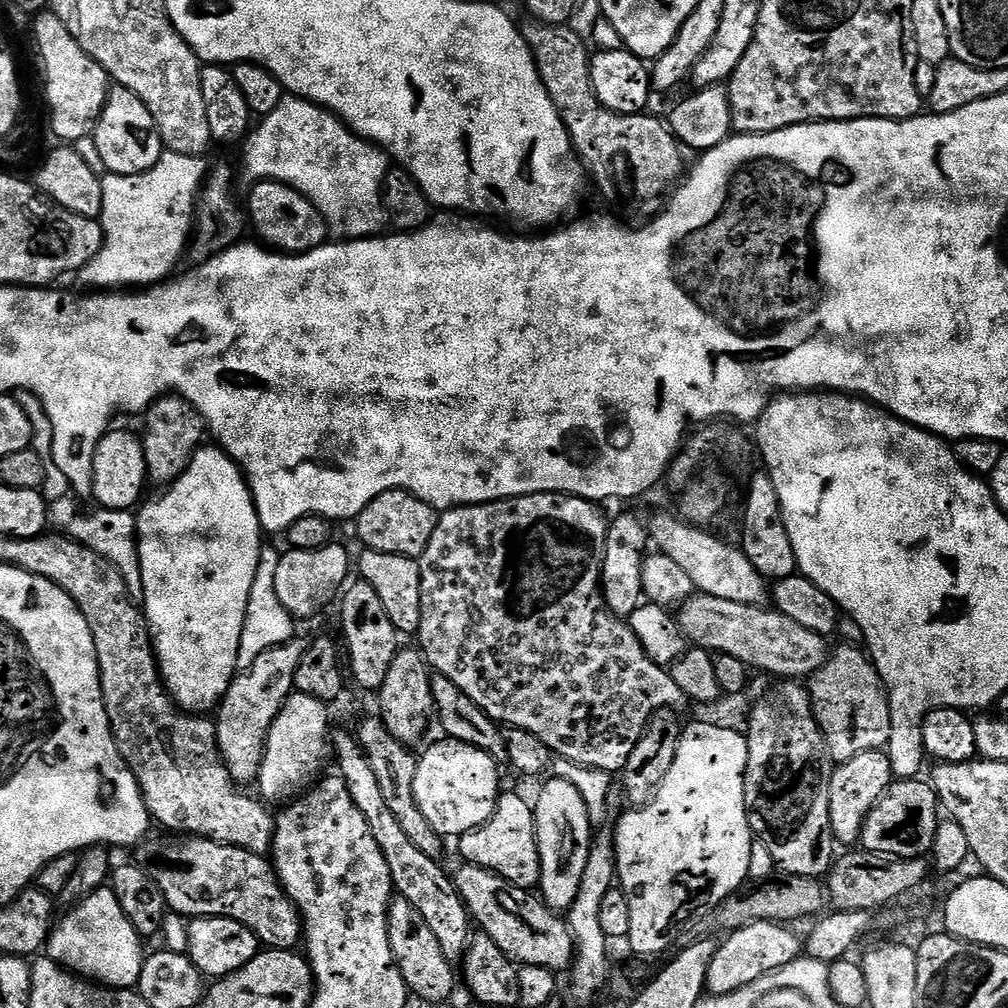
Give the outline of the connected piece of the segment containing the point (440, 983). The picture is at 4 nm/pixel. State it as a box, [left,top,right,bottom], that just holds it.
[388,898,456,1004]

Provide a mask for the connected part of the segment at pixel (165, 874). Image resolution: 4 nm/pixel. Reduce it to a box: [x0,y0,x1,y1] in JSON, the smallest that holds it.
[139,836,302,949]

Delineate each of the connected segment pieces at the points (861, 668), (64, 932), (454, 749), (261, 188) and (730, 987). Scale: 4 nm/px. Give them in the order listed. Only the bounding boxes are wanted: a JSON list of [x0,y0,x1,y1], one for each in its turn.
[[806,648,890,765],[46,887,146,989],[412,738,502,838],[247,182,329,254],[707,922,802,996]]

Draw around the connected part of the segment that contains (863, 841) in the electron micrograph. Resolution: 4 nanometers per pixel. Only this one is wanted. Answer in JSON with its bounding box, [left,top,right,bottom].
[859,778,942,860]

